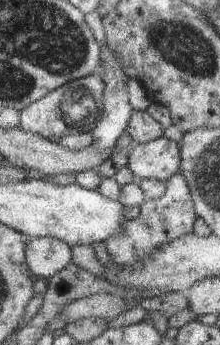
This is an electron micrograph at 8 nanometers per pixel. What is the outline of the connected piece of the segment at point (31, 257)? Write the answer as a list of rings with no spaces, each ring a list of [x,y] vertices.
[[[51,236],[32,238],[26,251],[28,266],[39,278],[49,279],[73,263],[72,245]]]

